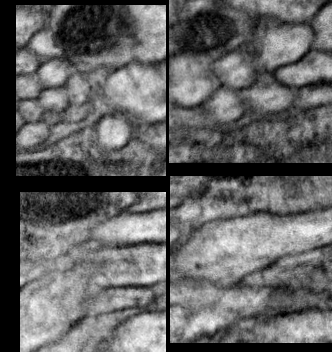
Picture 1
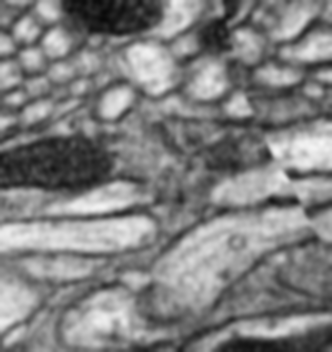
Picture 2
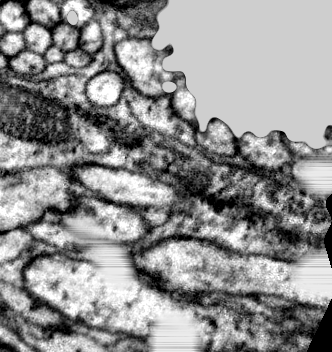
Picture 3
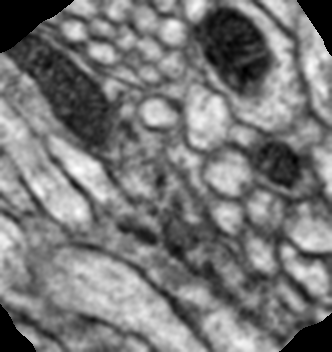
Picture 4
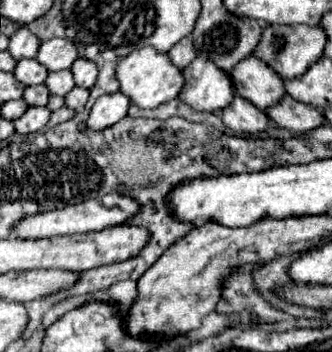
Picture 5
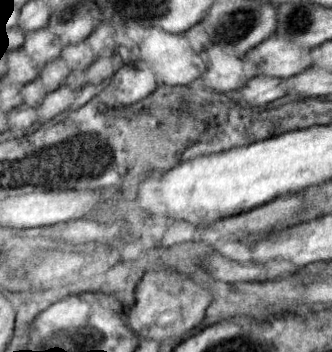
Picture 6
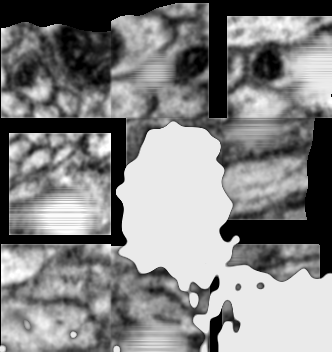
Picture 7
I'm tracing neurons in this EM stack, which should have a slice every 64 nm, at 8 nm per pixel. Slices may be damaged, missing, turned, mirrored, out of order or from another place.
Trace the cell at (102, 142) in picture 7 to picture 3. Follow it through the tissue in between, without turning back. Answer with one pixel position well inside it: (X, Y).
(106, 89)

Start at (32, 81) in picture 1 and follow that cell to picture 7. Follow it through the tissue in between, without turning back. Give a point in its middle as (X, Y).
(13, 105)

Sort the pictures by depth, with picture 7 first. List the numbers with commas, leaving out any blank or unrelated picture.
7, 6, 5, 2, 4, 1, 3

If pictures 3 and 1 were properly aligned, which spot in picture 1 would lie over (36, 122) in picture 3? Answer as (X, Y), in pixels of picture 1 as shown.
(60, 202)

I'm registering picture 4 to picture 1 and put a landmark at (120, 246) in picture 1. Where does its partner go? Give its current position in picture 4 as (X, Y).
(67, 175)

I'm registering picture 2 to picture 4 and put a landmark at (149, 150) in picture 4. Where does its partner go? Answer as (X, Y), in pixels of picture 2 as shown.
(135, 134)

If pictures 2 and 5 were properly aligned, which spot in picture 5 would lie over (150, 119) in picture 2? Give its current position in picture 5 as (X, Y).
(134, 133)

